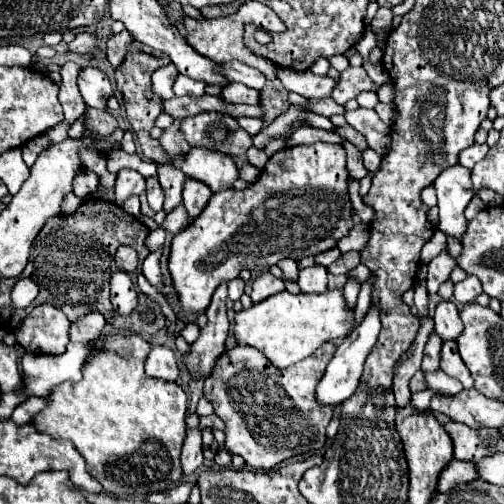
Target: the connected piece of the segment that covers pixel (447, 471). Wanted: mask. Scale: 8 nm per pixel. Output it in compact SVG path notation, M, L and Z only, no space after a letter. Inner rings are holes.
M452 460L440 474L438 480L438 492L448 492L454 486L458 486L460 482L472 482L478 480L478 470L474 470L474 462L460 462L460 460Z

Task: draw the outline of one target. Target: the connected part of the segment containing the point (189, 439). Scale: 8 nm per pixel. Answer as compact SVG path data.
M192 428L188 430L188 436L184 440L184 448L182 448L182 470L184 474L192 474L196 468L200 468L204 462L202 456L202 436L200 436L200 428Z

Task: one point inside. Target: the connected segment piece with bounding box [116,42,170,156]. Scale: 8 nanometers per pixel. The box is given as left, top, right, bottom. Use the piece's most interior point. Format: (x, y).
(132, 76)

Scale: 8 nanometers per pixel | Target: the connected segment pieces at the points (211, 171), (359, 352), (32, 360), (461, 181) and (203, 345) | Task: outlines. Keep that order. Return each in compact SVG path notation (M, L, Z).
M192 148L182 162L182 172L198 182L204 182L212 192L232 188L238 180L238 168L234 160L222 152Z
M372 302L364 320L360 322L360 326L356 326L356 330L346 336L342 340L342 344L338 346L334 358L330 360L326 372L324 372L324 378L320 380L318 388L316 388L316 398L322 406L330 404L330 406L336 406L344 400L348 400L356 388L358 388L358 382L360 382L360 376L362 376L362 366L364 366L364 360L366 356L370 354L370 350L374 348L376 340L378 340L378 332L380 332L380 318L378 318L378 302Z
M70 342L66 352L60 356L48 354L24 354L22 358L22 372L26 394L32 396L48 396L54 386L62 382L80 382L82 380L82 366L86 360L96 352L96 348L86 342Z
M456 164L434 180L434 188L438 194L438 208L440 208L438 228L444 234L460 238L468 224L464 218L464 208L474 196L470 170Z
M224 282L212 296L212 302L206 310L208 324L202 328L198 340L192 344L190 354L184 358L190 374L194 378L210 376L214 360L224 352L224 342L228 338L228 314L226 314L226 300L228 300L228 284Z

